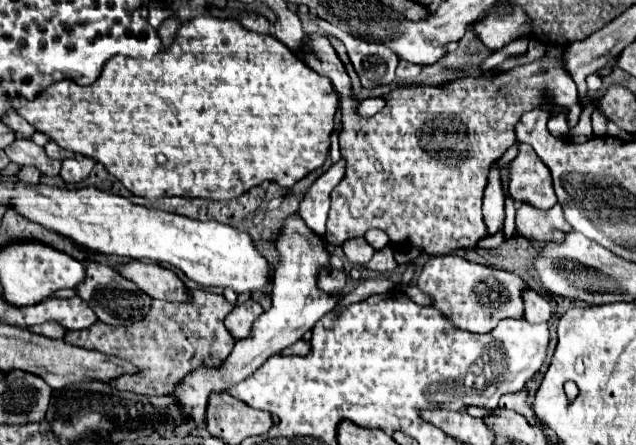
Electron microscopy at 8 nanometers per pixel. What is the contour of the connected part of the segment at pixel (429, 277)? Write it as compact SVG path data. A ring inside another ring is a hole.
M457 255L429 259L417 279L417 287L433 297L433 307L443 311L453 323L457 323L457 327L463 327L471 333L489 333L501 319L525 317L521 293L527 287L519 275L469 263L467 259Z

